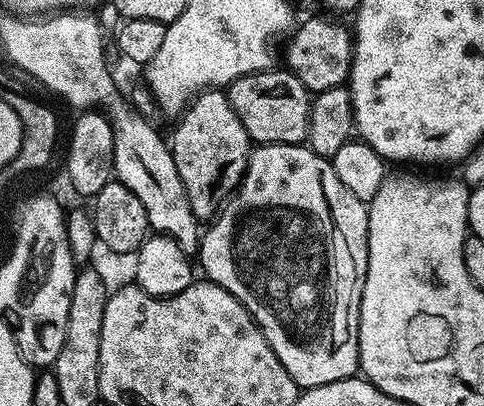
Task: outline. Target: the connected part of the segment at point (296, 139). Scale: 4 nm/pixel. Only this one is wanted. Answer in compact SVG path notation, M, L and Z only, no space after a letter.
M255 71L251 75L233 80L230 87L226 88L226 93L229 105L233 105L237 117L241 117L241 125L245 125L245 133L249 133L252 144L302 144L306 140L313 95L292 71Z

